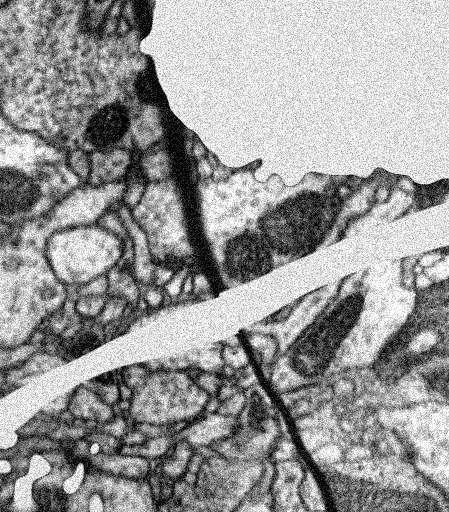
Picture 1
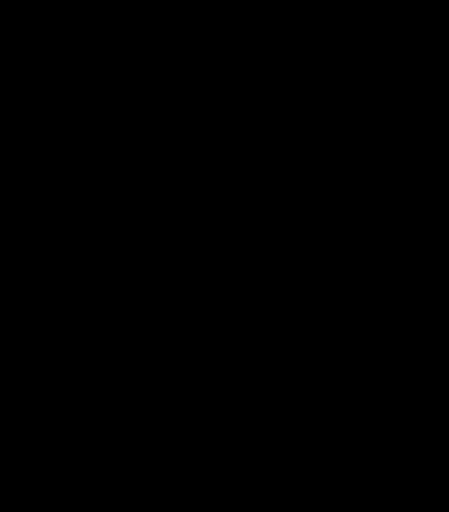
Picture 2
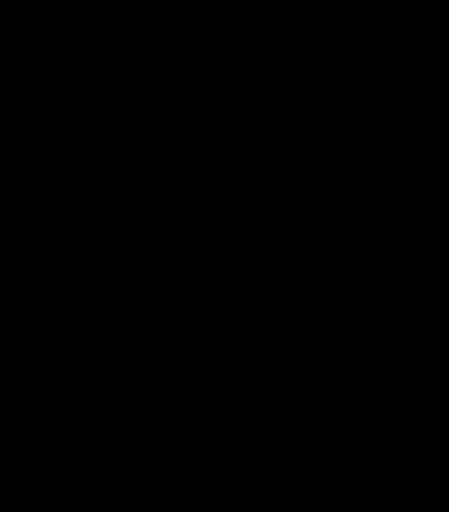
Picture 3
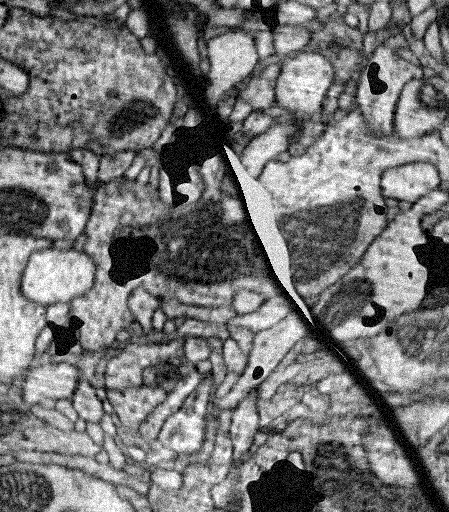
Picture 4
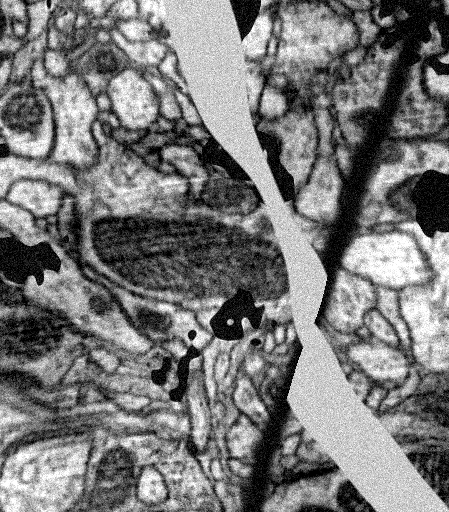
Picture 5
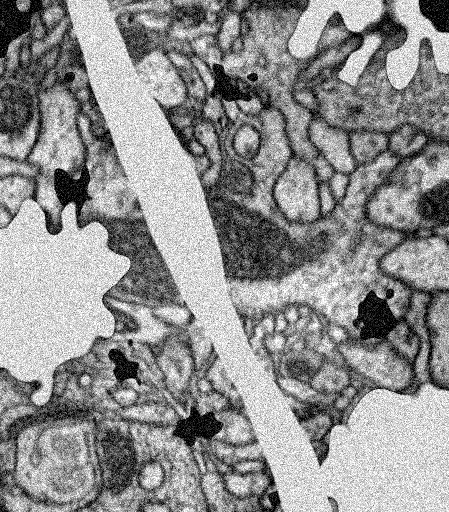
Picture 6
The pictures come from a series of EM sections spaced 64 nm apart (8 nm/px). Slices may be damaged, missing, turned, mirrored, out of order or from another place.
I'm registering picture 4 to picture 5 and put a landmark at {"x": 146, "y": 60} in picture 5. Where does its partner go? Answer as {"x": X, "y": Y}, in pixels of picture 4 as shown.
{"x": 290, "y": 43}

